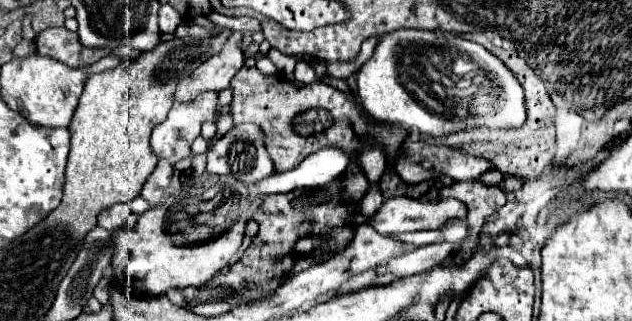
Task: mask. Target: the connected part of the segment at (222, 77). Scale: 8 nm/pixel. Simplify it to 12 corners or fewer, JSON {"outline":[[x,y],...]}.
{"outline":[[241,32],[177,84],[189,102],[203,90],[223,90],[245,64]]}

